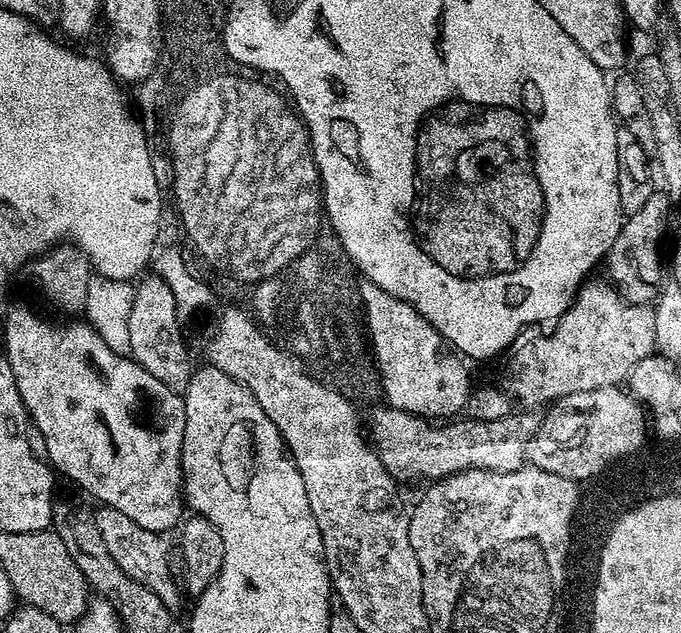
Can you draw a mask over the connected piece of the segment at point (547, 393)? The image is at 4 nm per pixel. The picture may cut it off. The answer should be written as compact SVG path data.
M591 280L580 285L571 306L555 321L556 329L549 336L531 336L531 331L525 330L507 349L506 388L524 406L548 406L576 392L617 387L636 364L653 355L656 326L649 305L630 304L611 283Z

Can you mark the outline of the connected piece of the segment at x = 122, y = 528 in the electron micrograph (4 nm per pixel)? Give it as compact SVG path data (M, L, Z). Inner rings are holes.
M104 506L95 513L96 525L102 534L102 542L106 542L106 550L110 550L110 558L118 562L120 569L130 578L134 578L142 586L146 586L162 600L167 608L179 609L180 596L182 597L182 588L172 577L172 568L168 565L168 556L164 553L164 544L159 535L150 530L142 530L138 522L126 518L118 510Z

